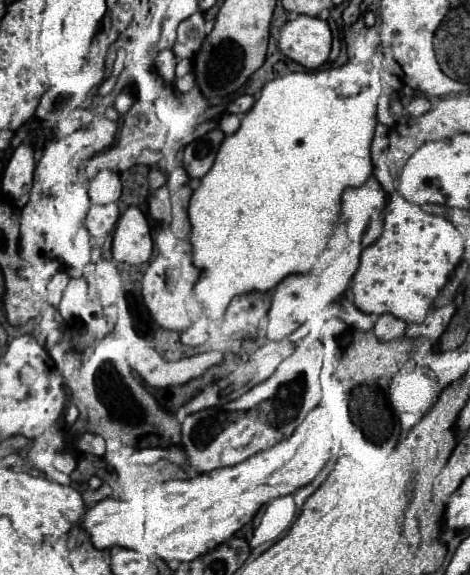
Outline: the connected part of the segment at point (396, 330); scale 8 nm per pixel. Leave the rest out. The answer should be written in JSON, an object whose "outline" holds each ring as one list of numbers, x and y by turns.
{"outline":[[384,313,380,315,380,319,374,323,374,335,380,339,380,341,392,341,392,339,398,339,404,335,406,331,406,323,390,313]]}

